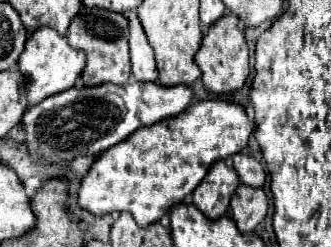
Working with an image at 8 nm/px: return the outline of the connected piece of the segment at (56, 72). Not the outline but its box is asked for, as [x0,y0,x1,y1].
[19,26,85,106]

